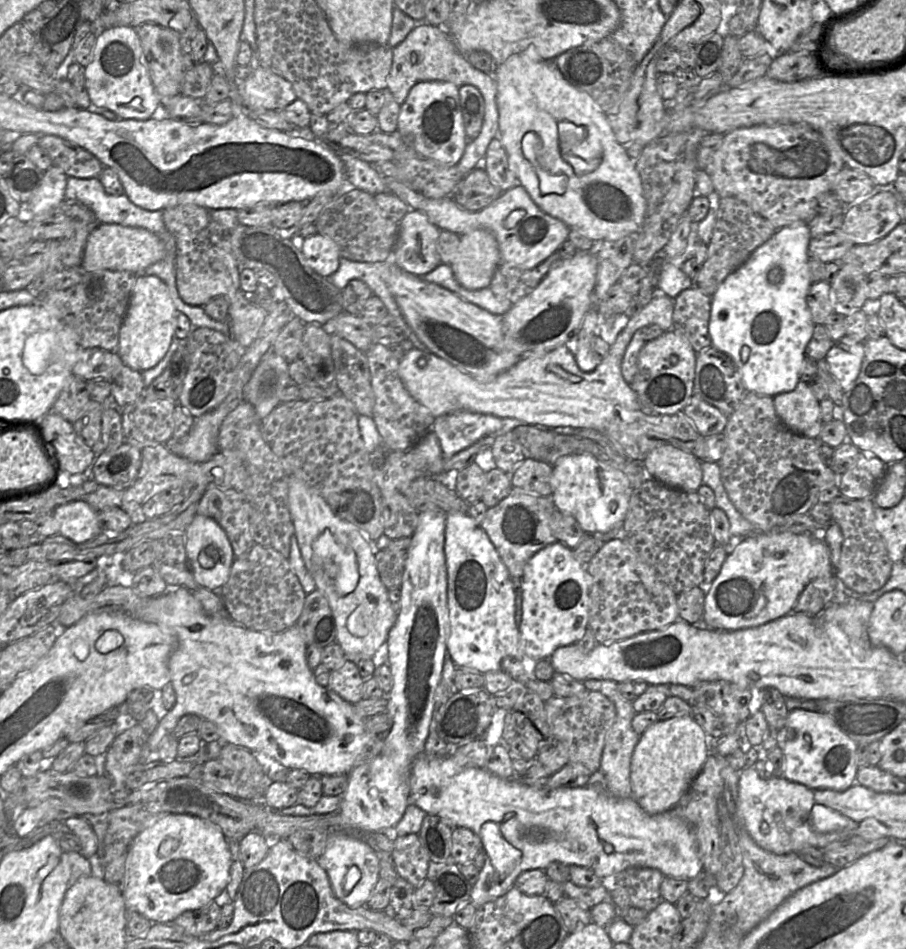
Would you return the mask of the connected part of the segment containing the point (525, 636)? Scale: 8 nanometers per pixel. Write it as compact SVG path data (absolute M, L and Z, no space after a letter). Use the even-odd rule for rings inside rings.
M556 541L536 552L525 564L521 578L522 621L519 625L520 648L523 655L535 660L545 659L561 646L578 642L588 627L591 600L589 589L591 576L585 565L573 555L572 549L564 543Z

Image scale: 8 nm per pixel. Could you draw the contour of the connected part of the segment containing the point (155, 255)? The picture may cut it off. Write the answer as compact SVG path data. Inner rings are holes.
M98 224L88 237L81 267L86 272L99 270L128 271L140 275L150 265L166 255L164 243L152 232L143 228L118 224Z

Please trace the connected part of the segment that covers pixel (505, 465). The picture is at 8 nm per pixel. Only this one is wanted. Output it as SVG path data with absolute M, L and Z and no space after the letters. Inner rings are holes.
M512 431L496 435L491 451L495 467L507 474L526 459L526 451Z

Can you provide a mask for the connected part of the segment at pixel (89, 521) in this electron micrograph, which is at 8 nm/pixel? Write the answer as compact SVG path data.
M84 500L58 505L54 508L53 515L59 522L59 534L76 543L87 542L102 532L98 511Z

